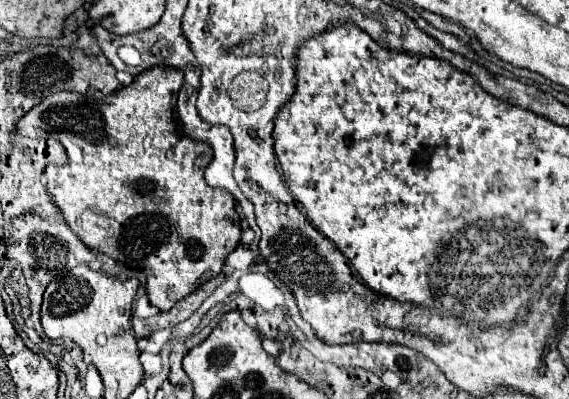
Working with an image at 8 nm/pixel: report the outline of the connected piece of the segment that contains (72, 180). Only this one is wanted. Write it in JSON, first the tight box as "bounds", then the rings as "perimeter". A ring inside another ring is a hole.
{"bounds":[40,66,240,312],"perimeter":[[[152,66],[152,68],[144,70],[142,74],[138,74],[130,86],[124,86],[102,100],[92,100],[92,98],[74,94],[74,92],[56,92],[40,102],[42,112],[44,112],[46,130],[52,130],[54,136],[60,138],[60,142],[68,154],[68,162],[64,166],[60,166],[60,170],[52,170],[52,174],[48,176],[48,192],[54,194],[56,204],[60,206],[68,226],[86,242],[88,248],[100,250],[100,252],[112,256],[116,262],[122,262],[128,268],[138,268],[144,272],[150,270],[150,274],[146,274],[148,276],[148,290],[146,292],[148,292],[150,302],[154,306],[158,306],[158,310],[162,310],[162,312],[170,310],[176,302],[180,302],[184,296],[188,296],[194,288],[200,288],[202,282],[208,282],[214,276],[218,276],[224,268],[226,256],[240,242],[240,216],[236,214],[236,204],[234,204],[232,194],[224,192],[222,188],[212,188],[204,180],[204,168],[212,160],[212,146],[204,144],[204,142],[188,140],[188,136],[180,136],[180,124],[176,124],[176,100],[178,100],[178,90],[180,90],[182,78],[184,78],[182,70],[168,68],[168,66]]]}

